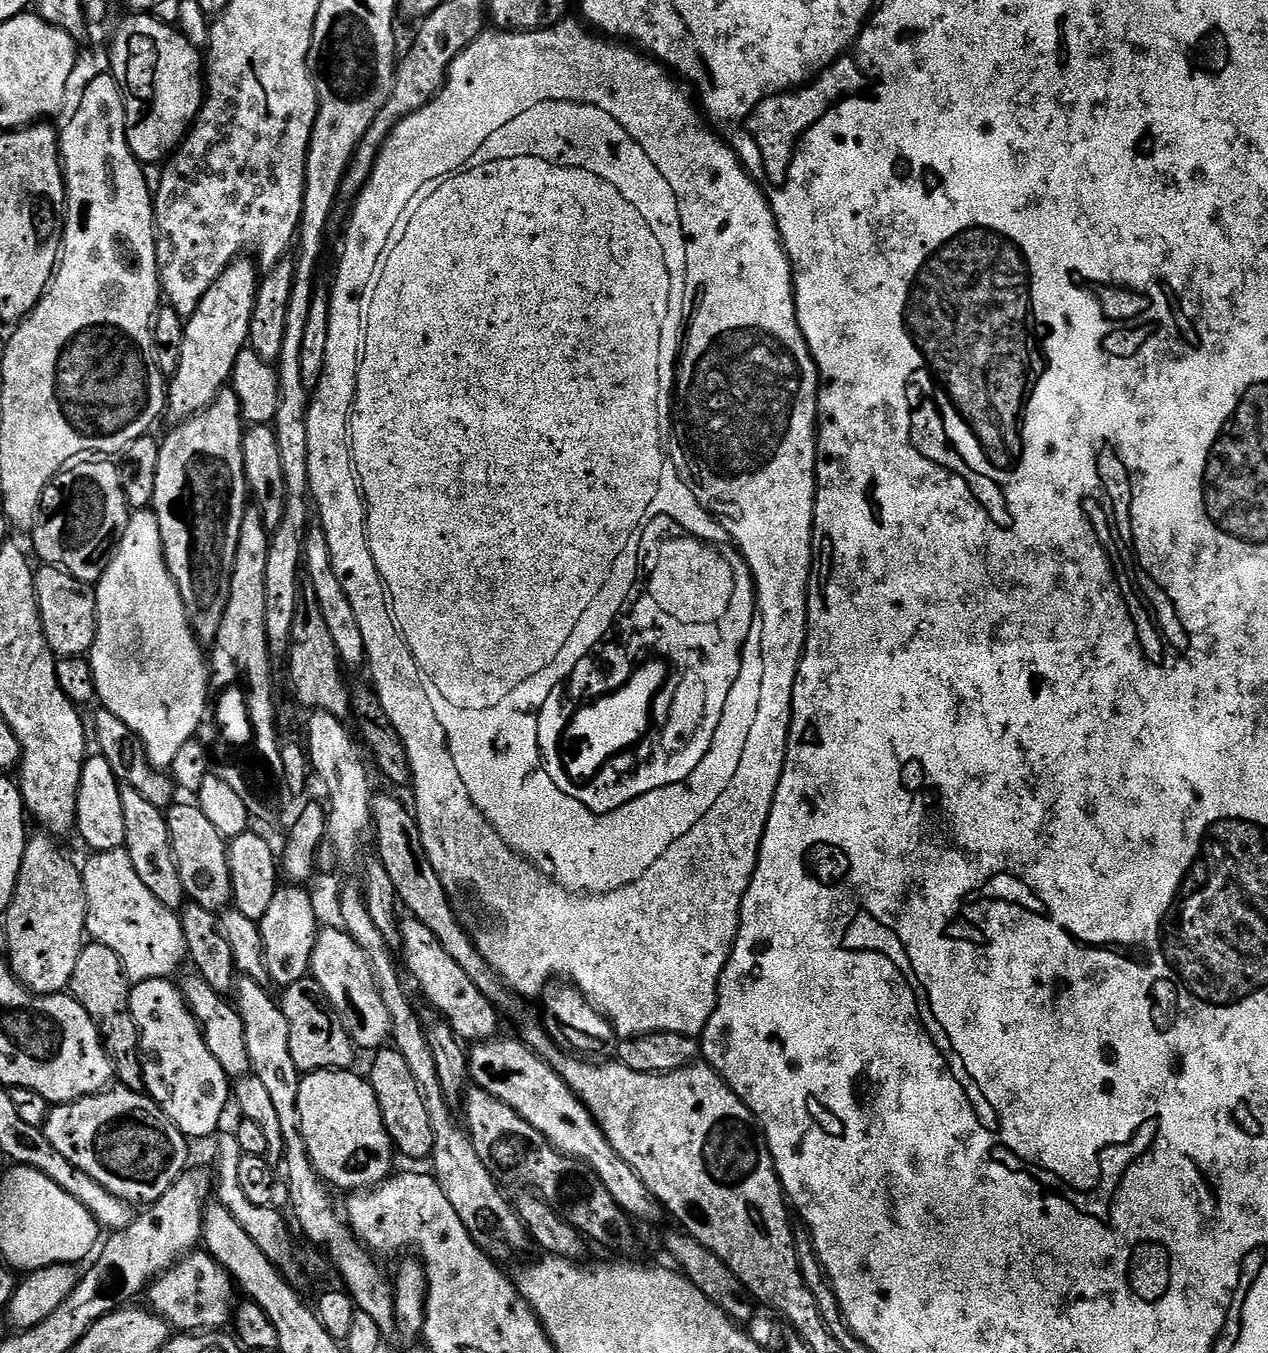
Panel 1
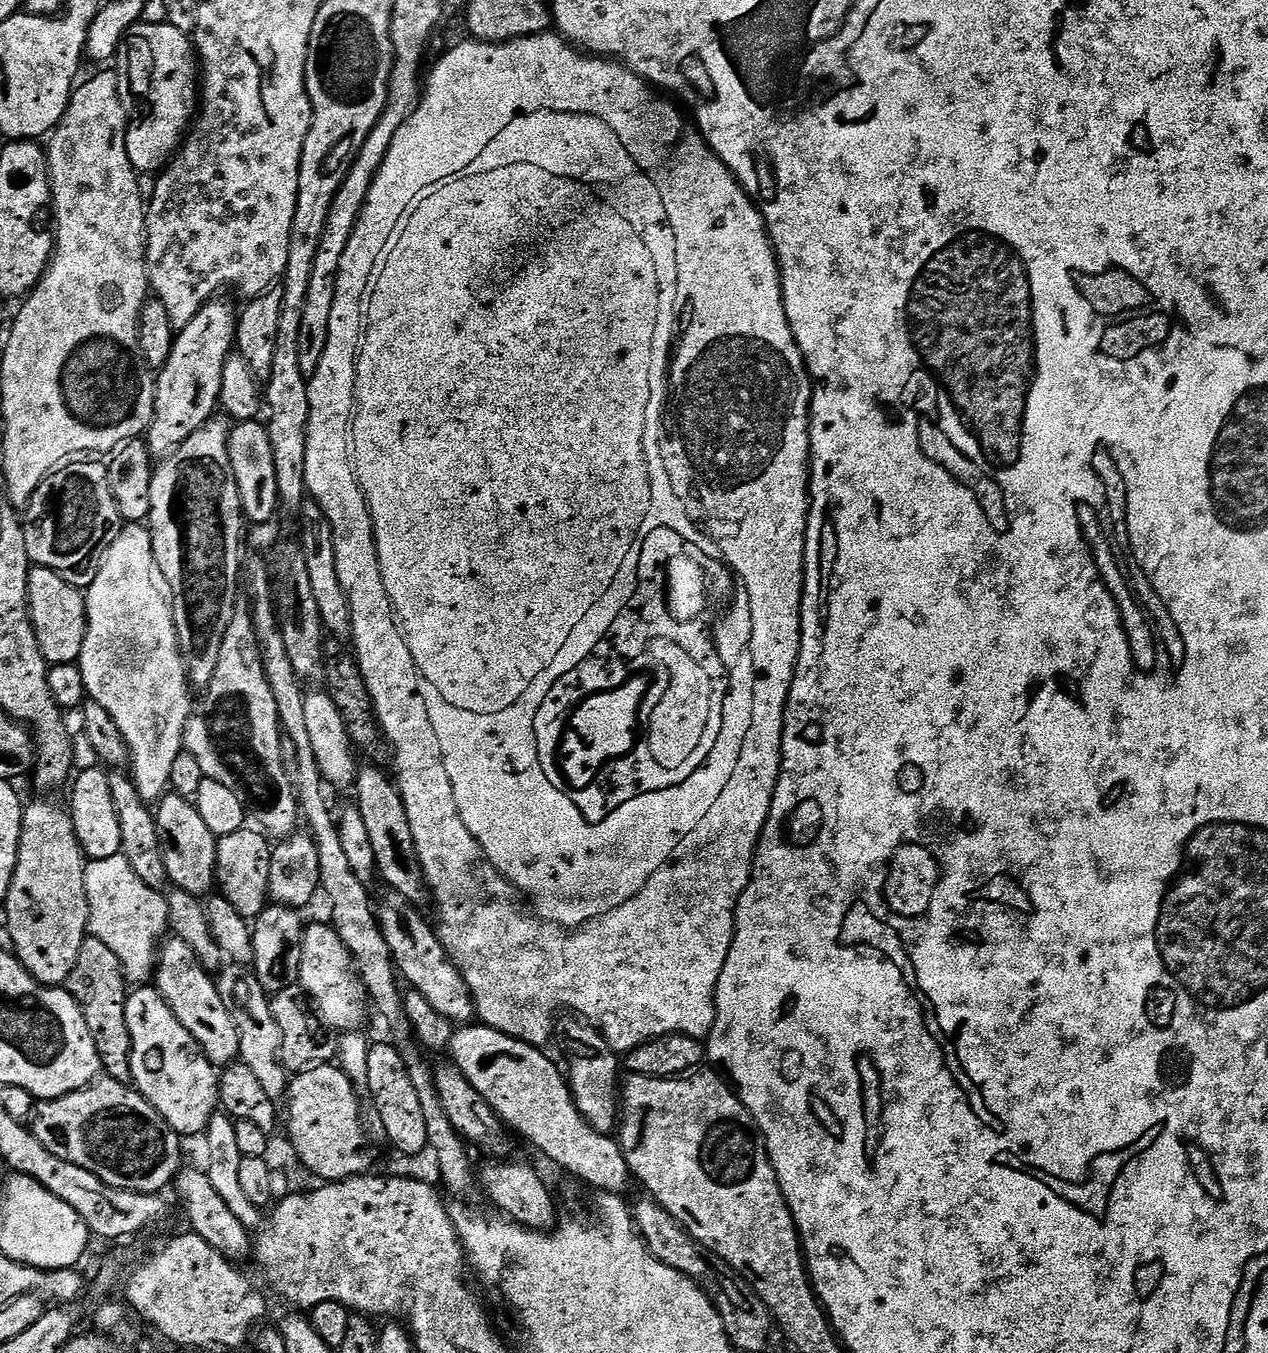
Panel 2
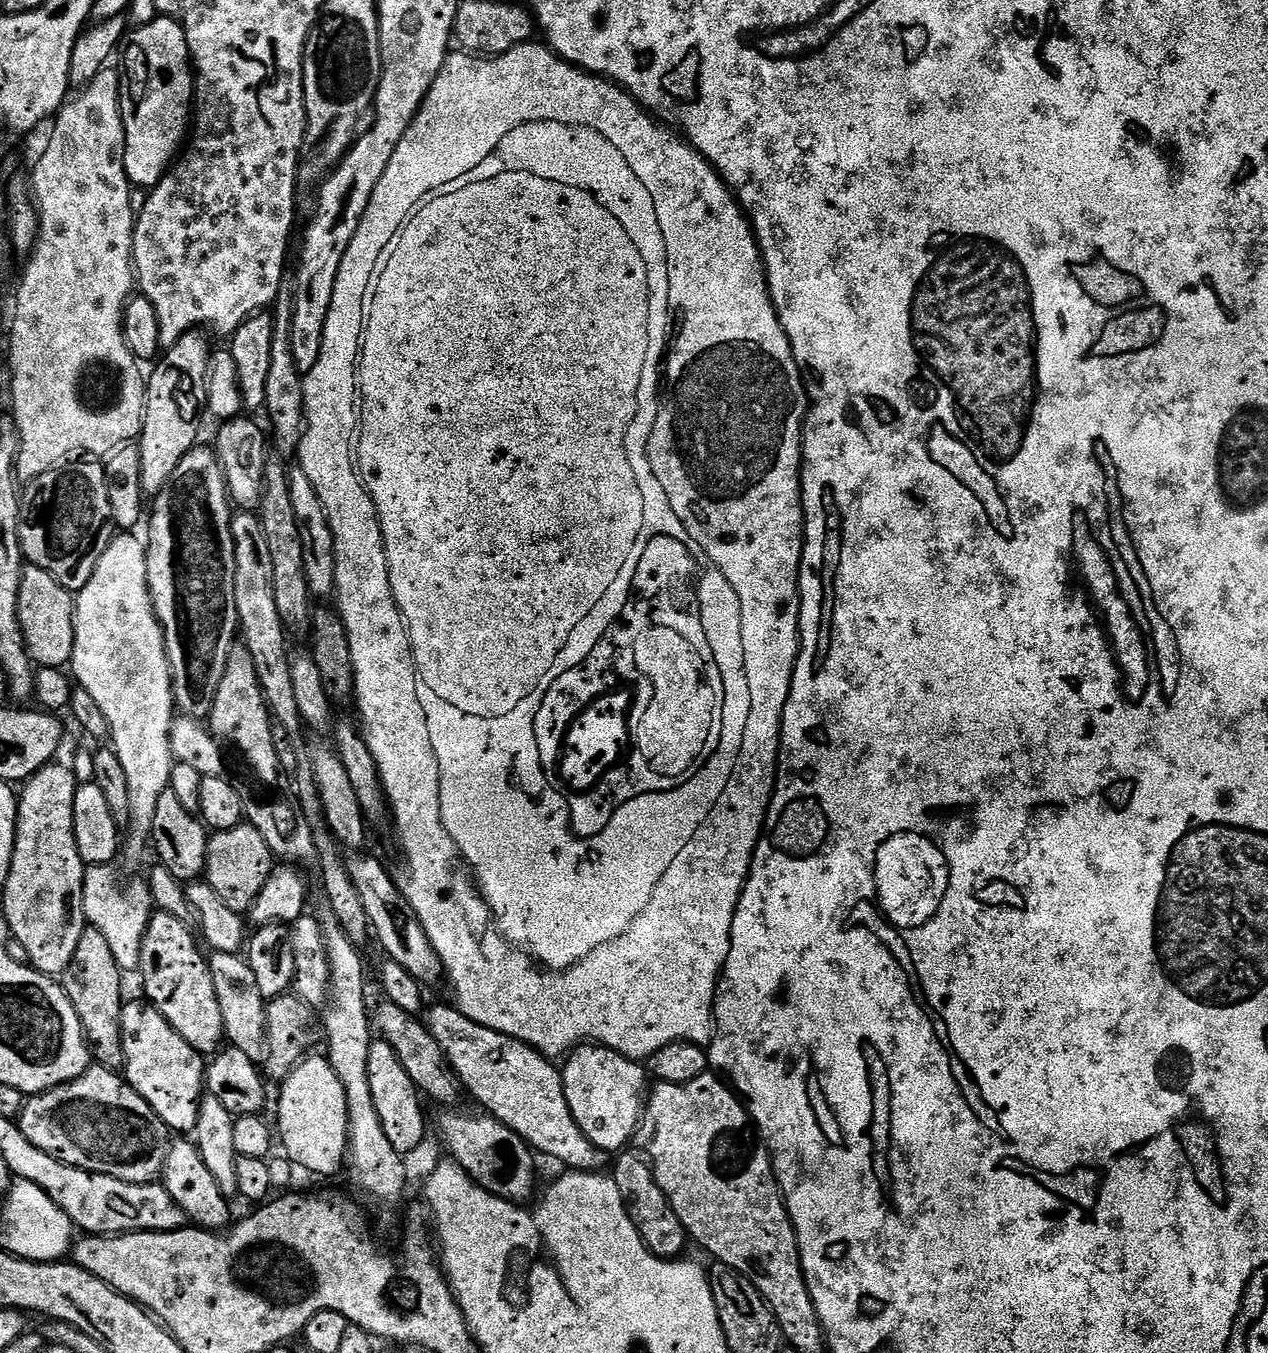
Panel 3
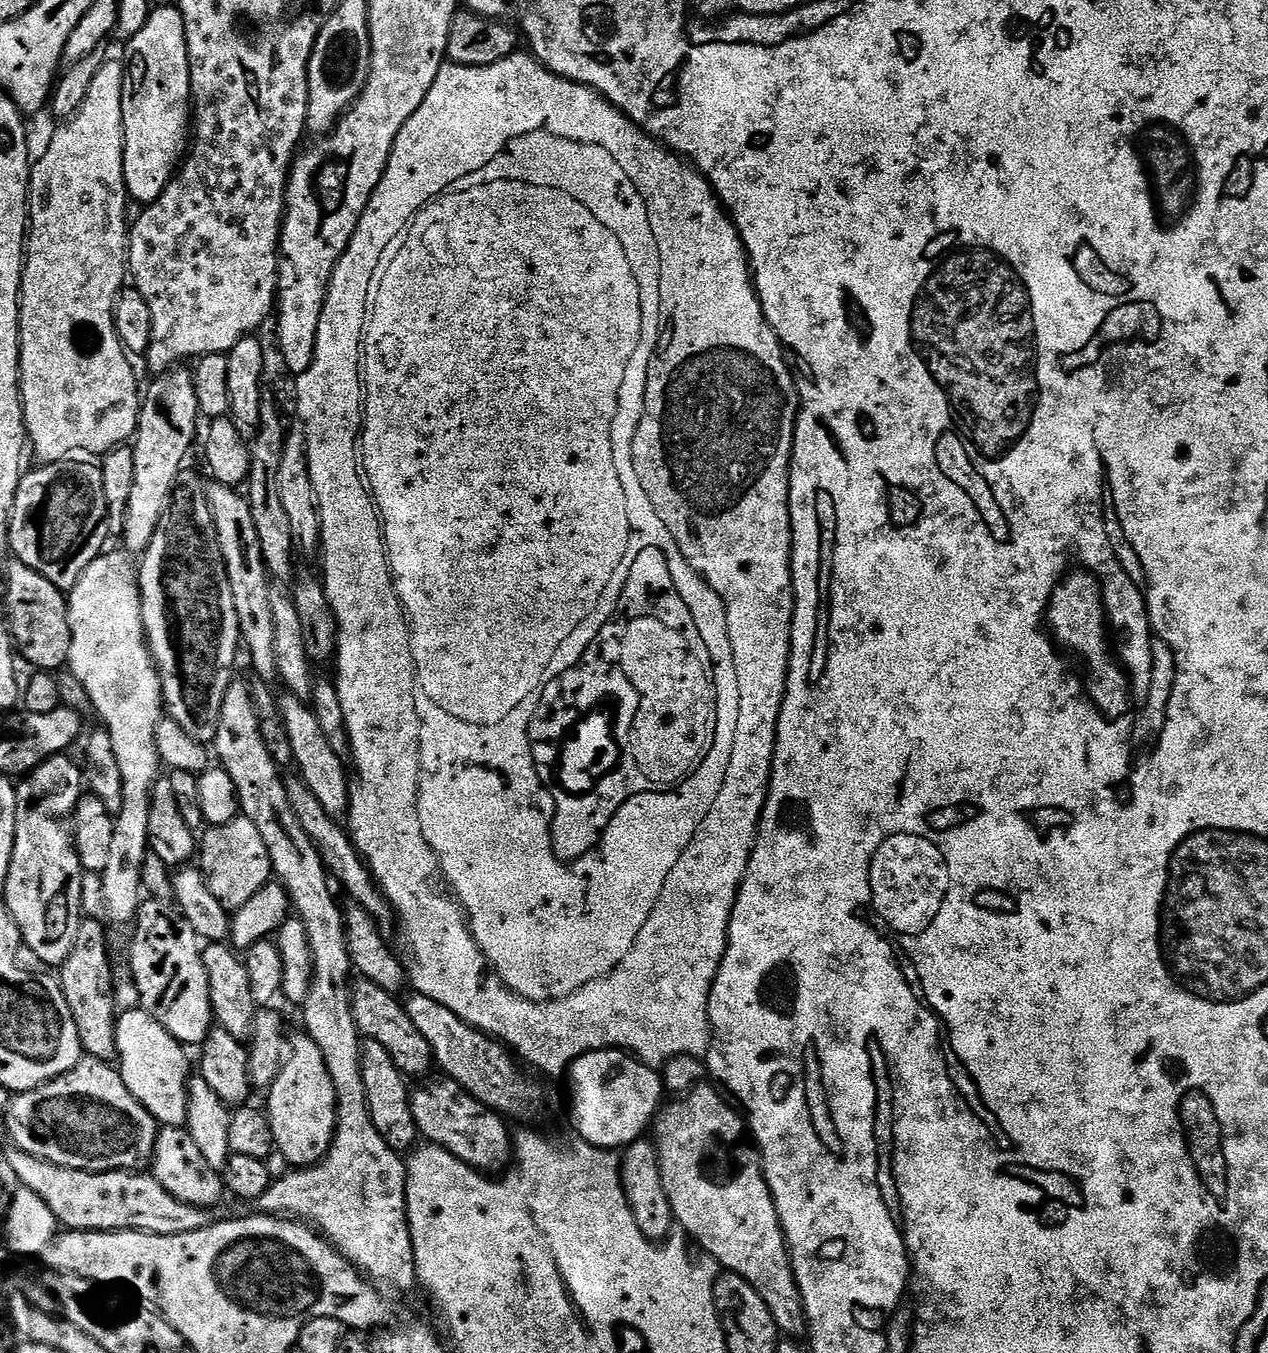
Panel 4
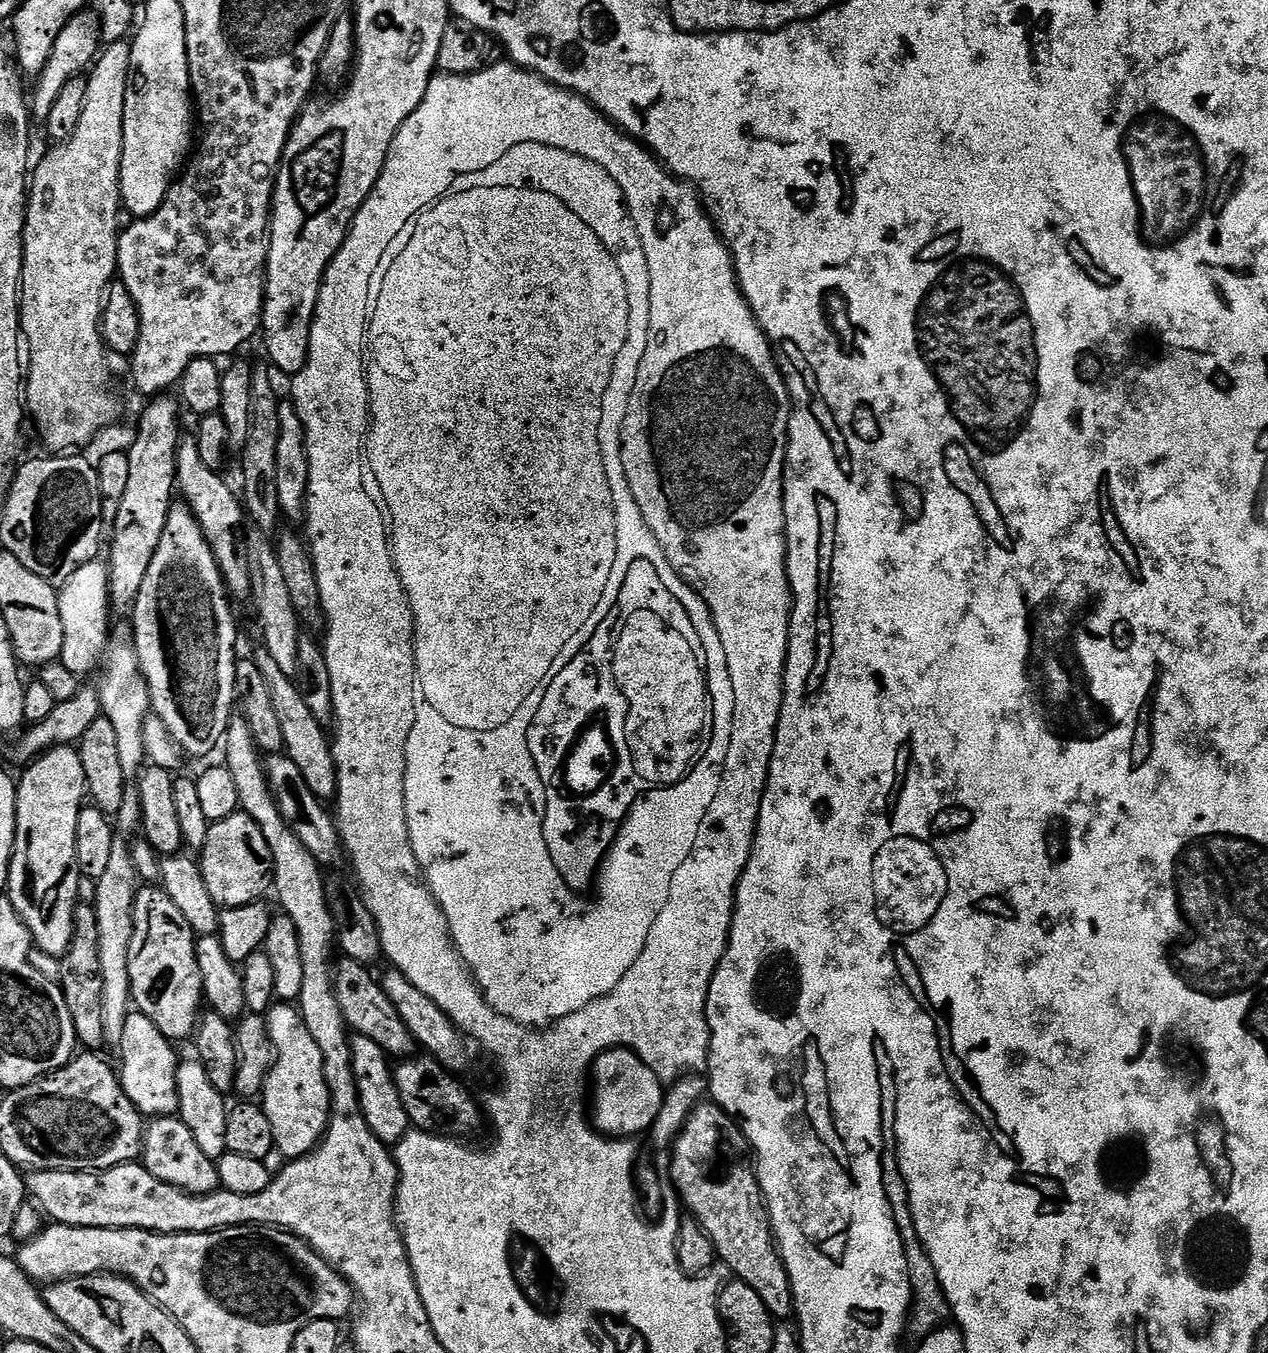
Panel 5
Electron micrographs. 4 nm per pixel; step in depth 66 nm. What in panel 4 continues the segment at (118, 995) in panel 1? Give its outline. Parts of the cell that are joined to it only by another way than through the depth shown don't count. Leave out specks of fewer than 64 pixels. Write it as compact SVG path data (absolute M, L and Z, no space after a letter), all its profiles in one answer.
M100 918L81 919L78 926L78 938L74 942L74 950L70 950L70 958L59 965L58 979L60 989L66 998L66 1006L70 1006L70 1014L74 1014L74 1026L78 1026L78 1038L84 1056L93 1056L109 1062L117 1059L116 1055L116 972L112 969L112 956L108 953L108 936L104 933L105 921Z

